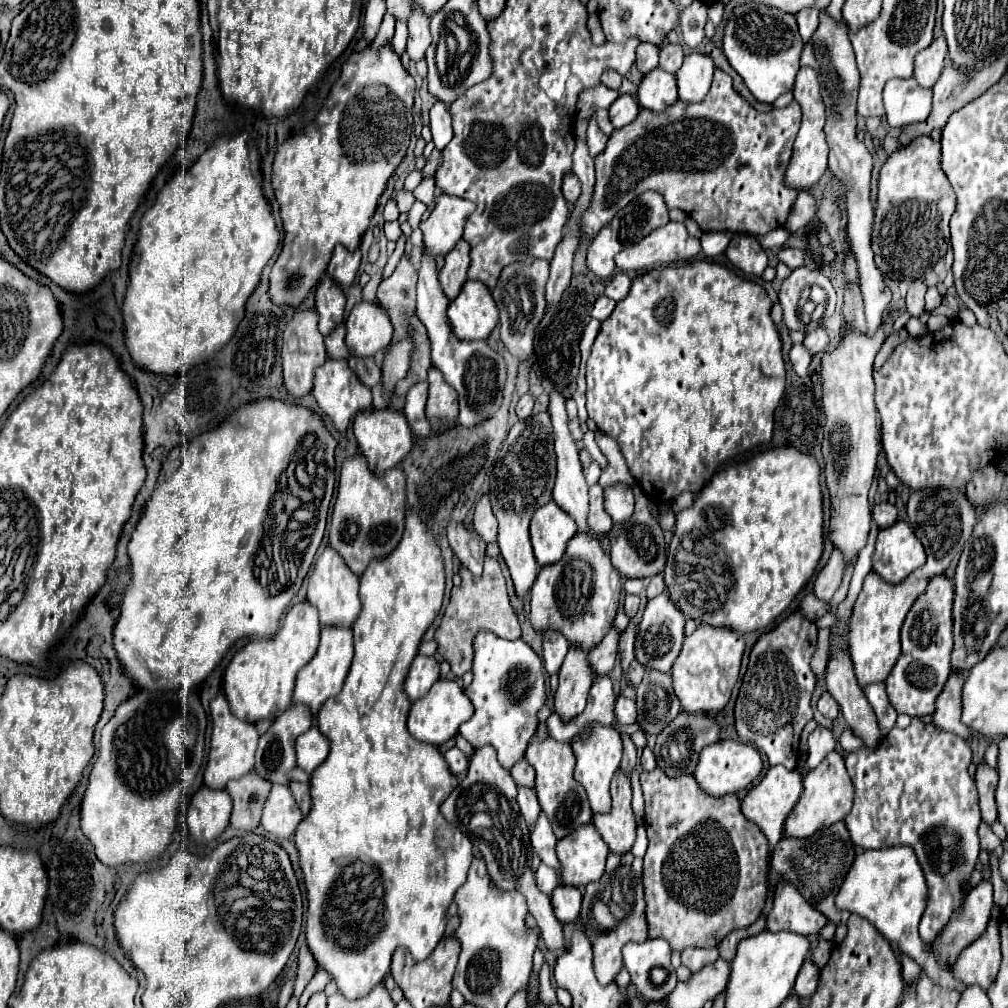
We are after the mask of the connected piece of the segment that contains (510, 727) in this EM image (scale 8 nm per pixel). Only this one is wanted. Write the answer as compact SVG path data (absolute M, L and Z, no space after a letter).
M479 633L473 641L473 683L465 689L475 713L461 725L463 735L471 747L493 745L503 769L511 771L525 755L527 743L537 731L537 713L547 701L545 669L541 657L523 639L501 639L495 633Z

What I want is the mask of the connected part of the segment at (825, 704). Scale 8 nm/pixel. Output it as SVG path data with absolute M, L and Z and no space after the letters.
M825 693L819 701L817 701L817 711L823 715L823 717L827 717L827 719L835 719L837 715L839 715L839 705L837 705L837 701L829 695L829 693Z

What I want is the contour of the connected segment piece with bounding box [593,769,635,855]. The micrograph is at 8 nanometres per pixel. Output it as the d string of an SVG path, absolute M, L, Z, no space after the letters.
M619 769L611 781L613 807L607 815L595 815L593 825L601 833L603 841L613 853L627 853L635 843L635 817L631 811L631 781L629 775Z

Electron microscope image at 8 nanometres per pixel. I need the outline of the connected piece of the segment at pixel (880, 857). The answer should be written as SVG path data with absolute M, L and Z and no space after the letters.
M891 847L863 851L855 857L835 901L839 909L847 909L849 913L867 919L889 943L897 945L901 955L911 957L921 967L921 971L936 984L945 989L957 989L959 992L966 989L963 983L953 979L951 971L939 969L932 950L927 949L925 943L919 939L917 925L929 901L929 891L913 849Z

